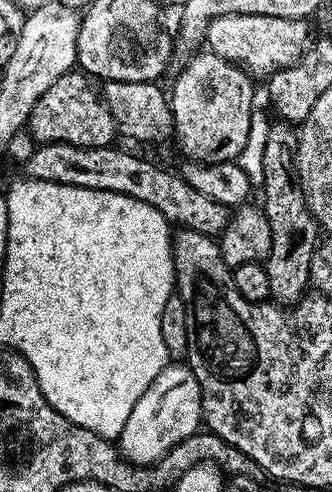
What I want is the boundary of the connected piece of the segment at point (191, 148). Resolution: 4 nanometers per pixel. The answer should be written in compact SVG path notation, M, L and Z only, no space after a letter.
M210 49L204 50L204 55L193 56L180 69L171 91L169 87L169 102L175 122L173 143L179 146L184 160L192 163L230 163L238 160L241 149L245 149L245 141L249 141L251 113L256 106L255 87L251 82L252 76L242 67L217 57Z

